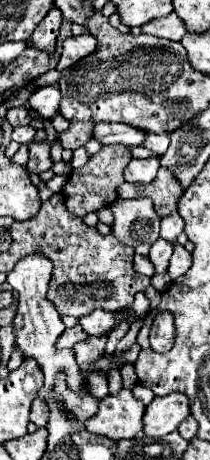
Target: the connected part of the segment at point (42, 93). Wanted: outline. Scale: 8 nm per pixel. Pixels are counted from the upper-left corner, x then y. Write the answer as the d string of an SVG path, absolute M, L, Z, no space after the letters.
M47 85L47 87L41 87L37 89L29 103L31 107L37 111L39 117L43 119L49 119L53 115L57 115L57 109L59 109L59 101L61 101L61 95L59 95L59 89L55 85Z

